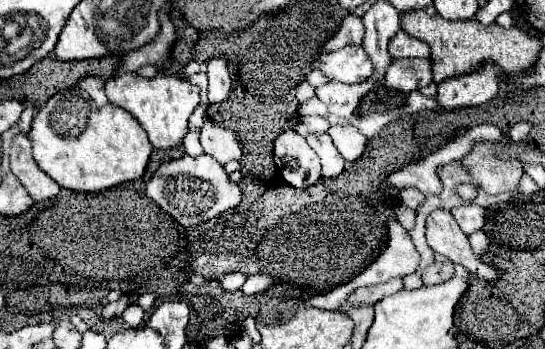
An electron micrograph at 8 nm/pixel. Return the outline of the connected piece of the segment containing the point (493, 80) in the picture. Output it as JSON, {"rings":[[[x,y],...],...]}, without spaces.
{"rings":[[[487,66],[487,70],[477,70],[463,78],[449,78],[437,84],[435,102],[443,110],[481,106],[499,92],[497,74],[499,70],[495,70],[495,66]]]}

